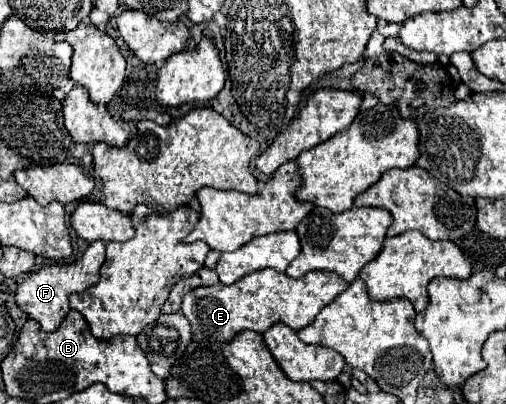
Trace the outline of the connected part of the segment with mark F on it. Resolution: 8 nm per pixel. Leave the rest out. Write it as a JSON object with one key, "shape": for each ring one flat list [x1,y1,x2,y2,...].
{"shape":[[92,243,86,253,74,261,74,263,50,263,44,265,38,271,32,271,24,283,16,291,16,303,30,315,30,319,36,319,42,327,42,331,50,333,54,331,62,319,70,311,70,301,68,297,76,291,86,291,94,283,98,283,98,271,106,259,106,245,104,243]]}

